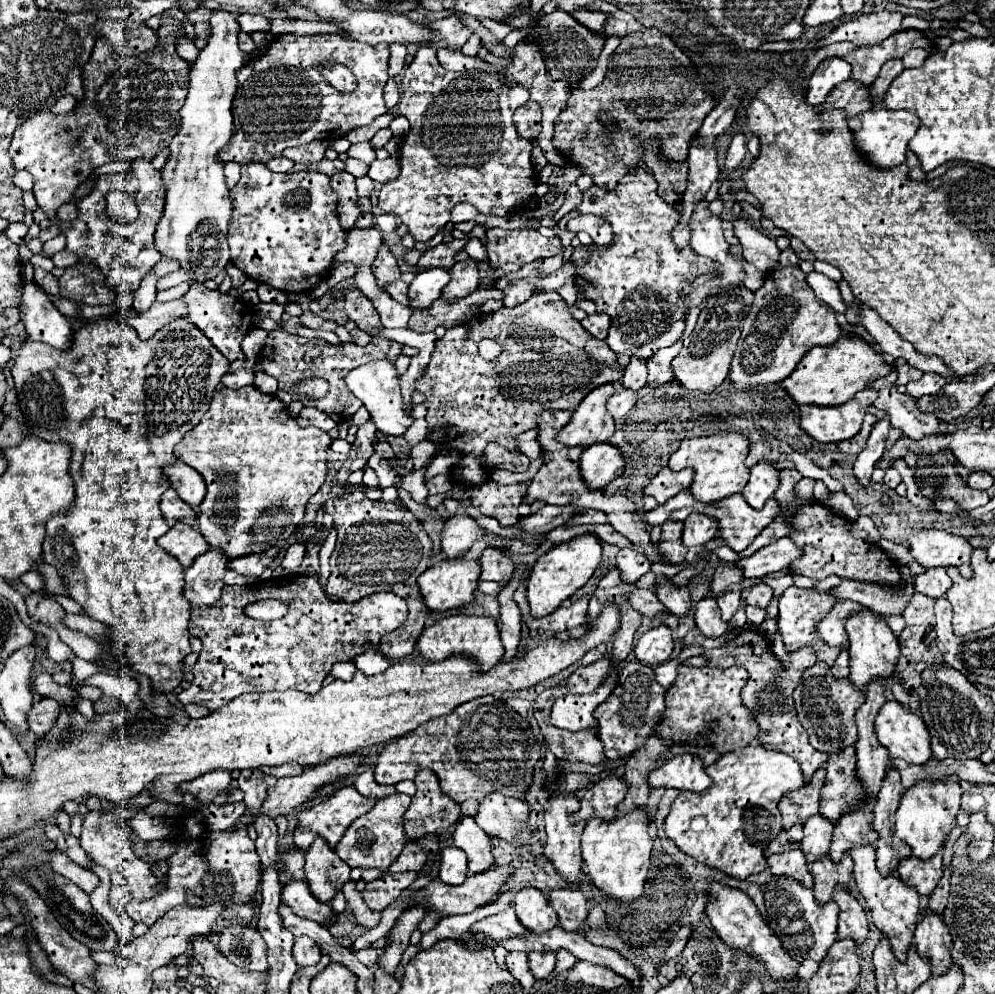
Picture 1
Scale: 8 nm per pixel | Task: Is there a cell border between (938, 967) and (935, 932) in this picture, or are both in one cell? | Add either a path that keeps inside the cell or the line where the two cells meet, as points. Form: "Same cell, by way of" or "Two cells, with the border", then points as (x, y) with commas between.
Same cell, by way of (935, 950)

